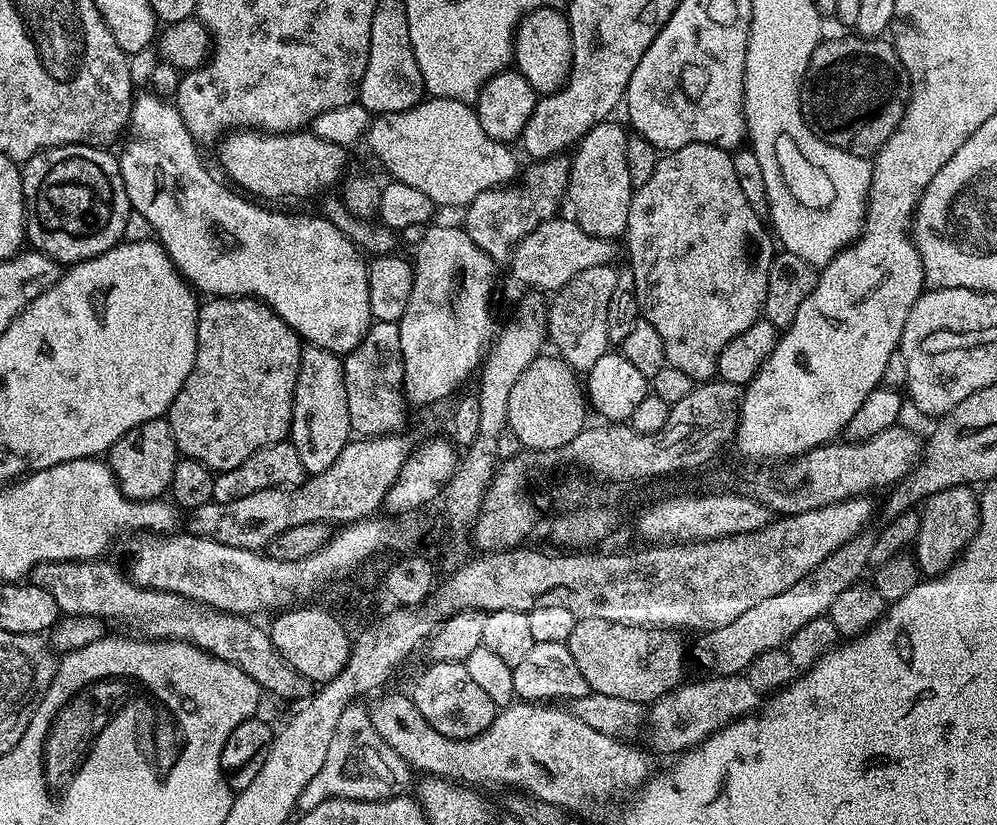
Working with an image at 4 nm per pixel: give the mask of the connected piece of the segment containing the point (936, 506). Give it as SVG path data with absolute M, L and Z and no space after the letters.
M959 484L929 496L919 509L920 529L914 541L916 565L925 577L943 576L974 538L980 525L980 502L969 485Z

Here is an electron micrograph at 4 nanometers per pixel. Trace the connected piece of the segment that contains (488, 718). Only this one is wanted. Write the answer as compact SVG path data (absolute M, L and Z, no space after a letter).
M435 662L427 665L429 668L416 680L416 685L410 689L412 701L418 706L422 718L438 730L438 734L446 734L455 740L469 740L494 722L498 708L485 693L470 678L464 669L463 663L438 664Z

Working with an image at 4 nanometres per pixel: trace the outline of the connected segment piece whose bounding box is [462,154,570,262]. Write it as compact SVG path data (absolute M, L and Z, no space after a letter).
M549 155L539 162L532 162L525 172L523 169L518 182L495 186L478 194L478 198L474 198L466 206L465 212L468 213L462 221L468 236L483 252L490 254L492 260L507 261L518 241L540 223L555 217L561 211L560 200L562 204L568 191L569 167L570 160L567 155Z

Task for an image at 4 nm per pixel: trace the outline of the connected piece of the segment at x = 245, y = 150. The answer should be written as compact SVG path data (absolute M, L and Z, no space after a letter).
M237 130L223 137L219 148L220 164L229 176L227 179L237 189L253 192L248 194L264 202L272 202L268 200L276 200L279 196L316 196L336 183L337 187L345 175L349 155L342 146L326 142L310 130L279 134Z

